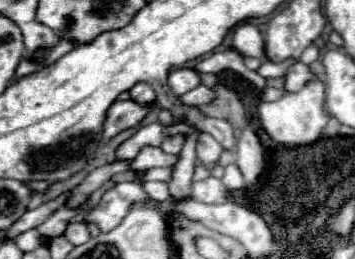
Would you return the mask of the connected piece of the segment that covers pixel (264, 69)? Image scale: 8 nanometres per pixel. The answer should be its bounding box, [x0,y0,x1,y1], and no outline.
[257,62,293,78]

